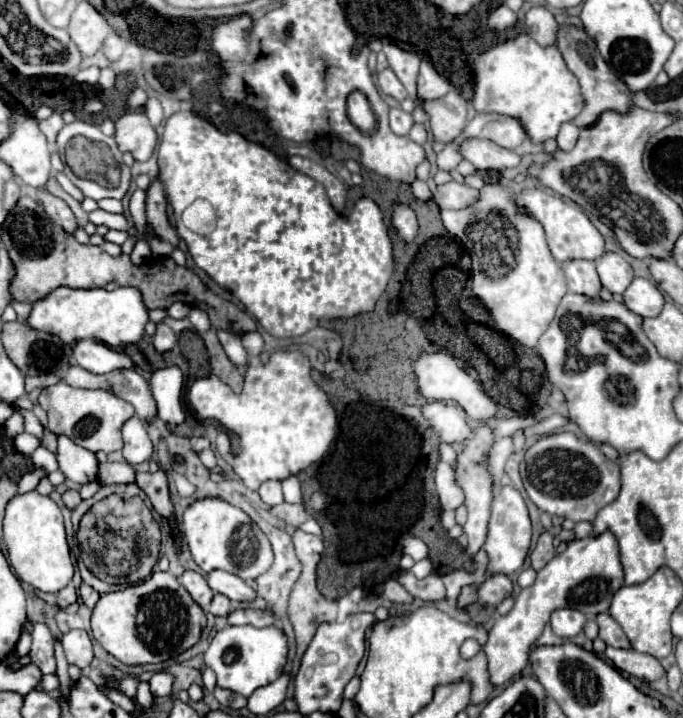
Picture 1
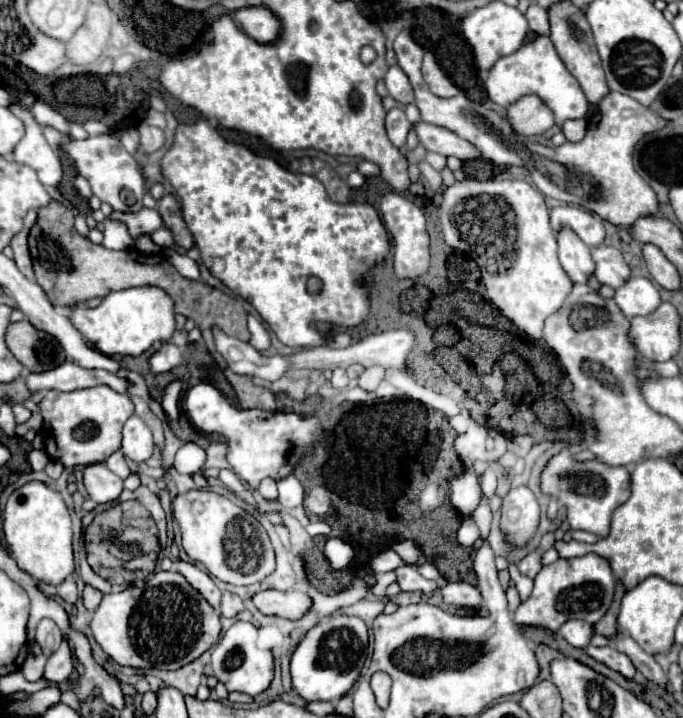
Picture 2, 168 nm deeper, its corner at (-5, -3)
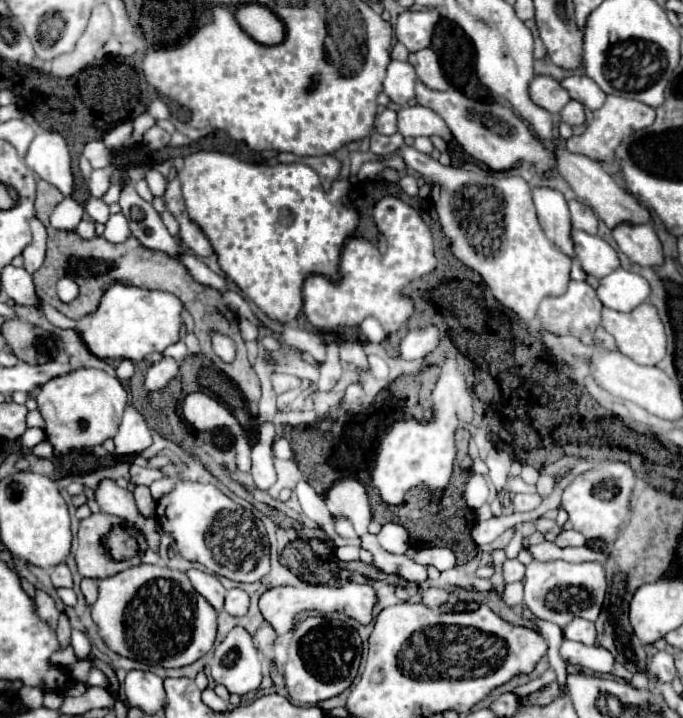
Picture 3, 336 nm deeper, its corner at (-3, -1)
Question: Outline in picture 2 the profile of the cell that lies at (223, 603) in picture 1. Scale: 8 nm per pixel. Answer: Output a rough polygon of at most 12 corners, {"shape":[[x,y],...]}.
{"shape":[[224,592],[220,610],[222,616],[234,618],[244,610],[238,596]]}

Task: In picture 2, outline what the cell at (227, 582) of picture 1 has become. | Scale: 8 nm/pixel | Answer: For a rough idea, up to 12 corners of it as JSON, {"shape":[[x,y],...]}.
{"shape":[[262,590],[252,596],[262,614],[298,620],[310,608],[304,592]]}

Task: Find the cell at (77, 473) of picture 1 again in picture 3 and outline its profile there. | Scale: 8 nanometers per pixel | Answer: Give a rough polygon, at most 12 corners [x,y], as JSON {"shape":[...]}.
{"shape":[[114,480],[96,490],[102,512],[118,516],[158,552],[156,520],[138,512],[132,492]]}

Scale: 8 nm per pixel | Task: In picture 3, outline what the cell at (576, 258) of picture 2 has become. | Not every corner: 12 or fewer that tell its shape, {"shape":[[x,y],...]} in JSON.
{"shape":[[532,188],[546,236],[568,256],[570,212],[562,192]]}

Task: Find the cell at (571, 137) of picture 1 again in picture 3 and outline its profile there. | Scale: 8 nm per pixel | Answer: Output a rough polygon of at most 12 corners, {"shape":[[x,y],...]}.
{"shape":[[570,100],[560,120],[580,126],[586,120],[584,104]]}

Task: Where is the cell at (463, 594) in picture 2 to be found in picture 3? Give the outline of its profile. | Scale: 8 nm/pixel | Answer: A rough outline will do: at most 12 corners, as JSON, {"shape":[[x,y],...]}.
{"shape":[[428,588],[422,592],[422,604],[438,608],[450,598],[444,588]]}

